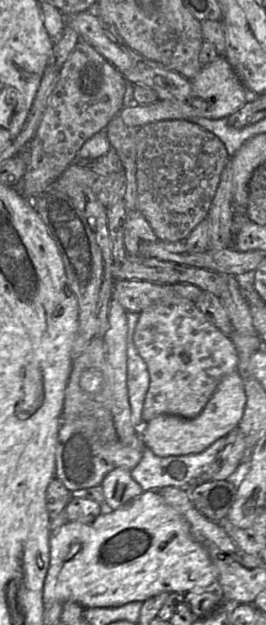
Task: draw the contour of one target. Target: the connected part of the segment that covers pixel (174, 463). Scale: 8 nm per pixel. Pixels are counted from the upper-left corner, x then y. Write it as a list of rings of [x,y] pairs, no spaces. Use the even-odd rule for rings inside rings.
[[[226,436],[217,439],[203,452],[189,455],[158,457],[145,448],[139,464],[131,470],[132,478],[144,492],[165,487],[192,488],[204,468],[210,465],[226,445]]]

